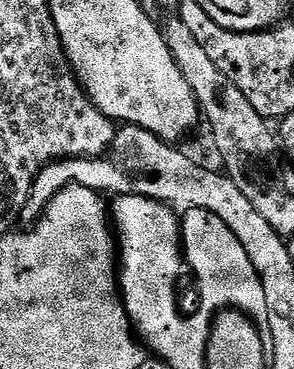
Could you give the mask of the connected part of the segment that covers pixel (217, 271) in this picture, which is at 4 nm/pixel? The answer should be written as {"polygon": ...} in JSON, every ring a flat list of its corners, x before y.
{"polygon":[[215,216,206,220,199,226,199,232,188,230,183,233,184,259,191,275,195,276,193,279,203,306,210,316,229,311,231,306,239,306,259,327,267,327,269,312,265,305,261,273,255,261,248,258,243,244,222,220]]}

